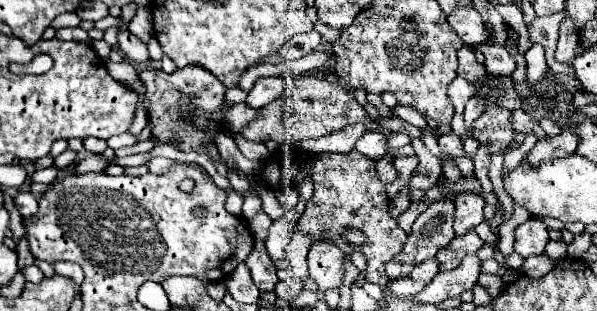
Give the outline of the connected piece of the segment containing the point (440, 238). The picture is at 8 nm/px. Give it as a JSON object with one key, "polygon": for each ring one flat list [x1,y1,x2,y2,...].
{"polygon":[[449,199,437,201,437,203,433,203,429,209,423,211,423,215,413,223,413,229,411,229,411,233,407,235,407,241,405,241,403,251,395,257,399,263,391,263,391,261,387,263,387,277,389,277,391,281,409,275,409,271,413,271,415,265,423,263,425,259,433,259,443,247,449,245,449,241,455,237,455,235,453,235,453,213,455,213,455,205,453,205,453,201,449,201]]}

